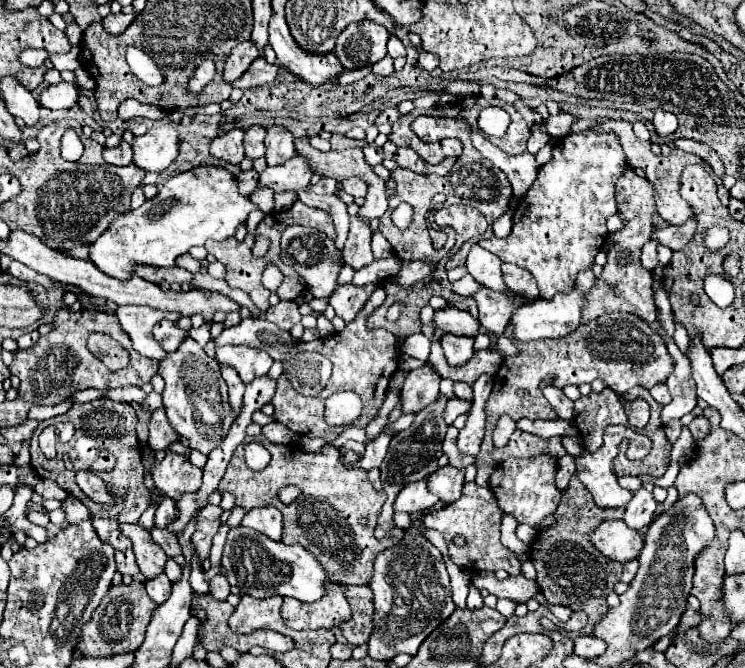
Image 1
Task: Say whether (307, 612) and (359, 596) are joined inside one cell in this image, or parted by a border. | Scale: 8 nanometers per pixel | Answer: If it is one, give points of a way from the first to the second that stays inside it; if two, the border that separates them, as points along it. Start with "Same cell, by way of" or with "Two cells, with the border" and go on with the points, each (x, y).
Two cells, with the border (340, 628), (342, 624), (350, 621), (352, 617), (352, 609), (344, 594), (344, 587)

